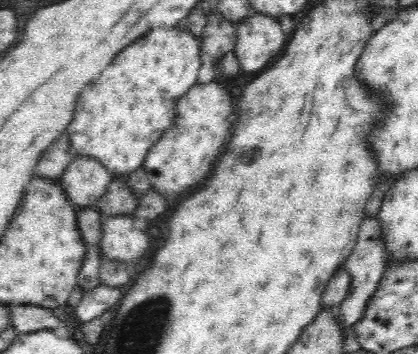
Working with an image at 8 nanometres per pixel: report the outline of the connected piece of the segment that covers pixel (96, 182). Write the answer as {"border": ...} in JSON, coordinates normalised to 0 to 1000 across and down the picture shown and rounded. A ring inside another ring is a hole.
{"border":[[[179,438],[144,497],[144,517],[177,582],[211,585],[225,582],[234,556],[251,545],[268,500],[234,449]]]}

